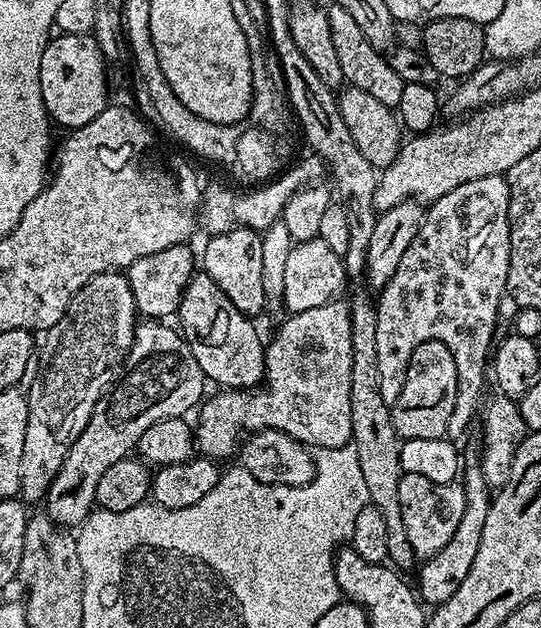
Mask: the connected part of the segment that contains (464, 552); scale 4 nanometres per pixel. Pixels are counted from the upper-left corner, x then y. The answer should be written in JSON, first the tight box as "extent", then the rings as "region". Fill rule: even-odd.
{"extent":[418,450,490,608],"region":[[[464,450],[462,454],[463,470],[462,485],[466,496],[466,512],[462,514],[462,520],[458,522],[458,528],[454,530],[454,536],[450,538],[450,544],[442,548],[433,558],[423,559],[420,570],[420,586],[418,585],[418,597],[425,607],[435,608],[446,604],[462,580],[466,580],[466,572],[470,572],[470,564],[474,564],[474,556],[478,556],[478,544],[482,544],[482,527],[486,525],[486,516],[490,505],[490,487],[488,478],[484,474],[483,465],[477,464],[478,454],[472,450]]]}

